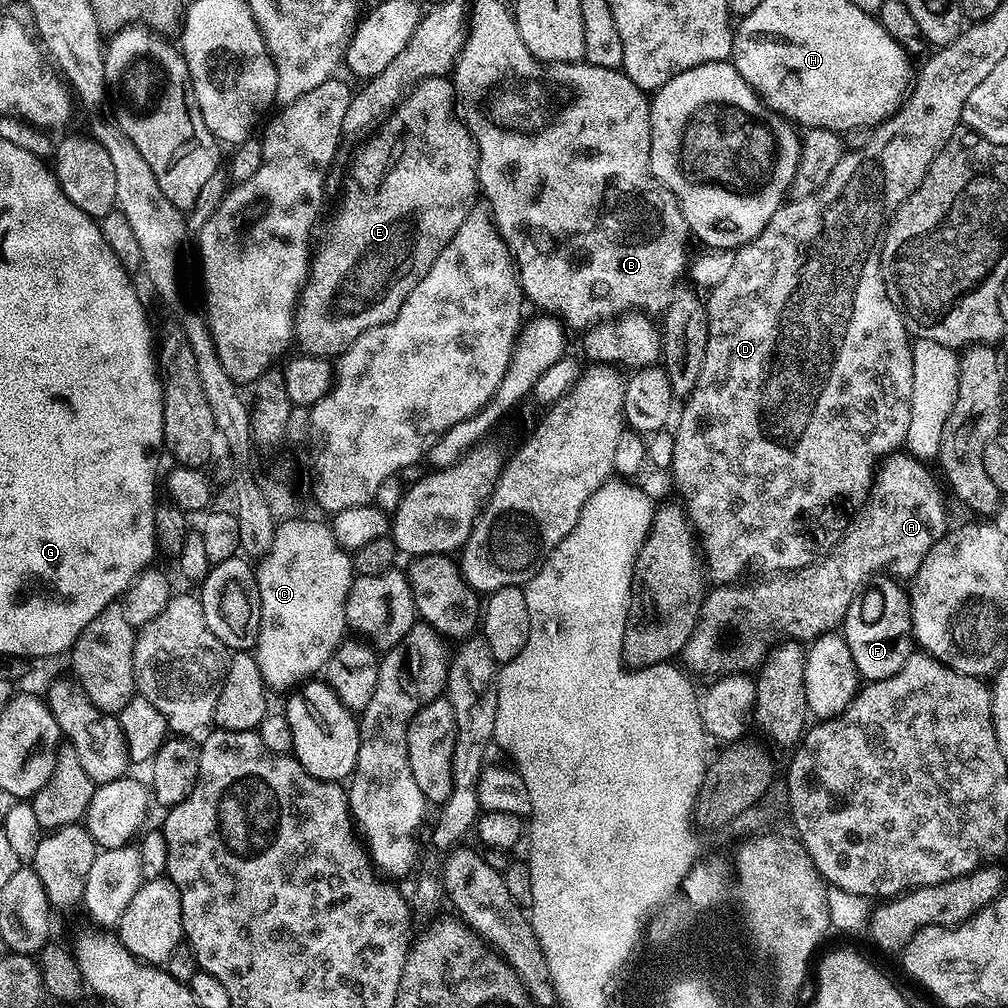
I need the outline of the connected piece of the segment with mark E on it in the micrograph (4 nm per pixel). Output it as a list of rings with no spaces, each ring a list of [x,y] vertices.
[[[443,76],[430,77],[421,80],[408,96],[397,105],[394,111],[379,125],[376,137],[369,142],[361,152],[360,161],[356,164],[356,170],[352,174],[352,181],[348,184],[348,190],[344,194],[344,205],[336,216],[336,240],[344,248],[324,248],[320,257],[313,259],[310,264],[310,275],[300,289],[300,298],[296,302],[296,315],[294,317],[294,340],[301,344],[303,351],[309,356],[323,356],[325,358],[339,357],[340,353],[353,344],[363,332],[374,326],[382,326],[390,322],[398,314],[400,307],[410,298],[410,290],[426,278],[430,266],[434,266],[434,258],[442,254],[444,247],[458,234],[458,226],[466,222],[466,218],[474,211],[478,204],[478,181],[476,179],[476,150],[472,142],[472,136],[468,129],[461,123],[456,115],[454,103],[454,89]]]

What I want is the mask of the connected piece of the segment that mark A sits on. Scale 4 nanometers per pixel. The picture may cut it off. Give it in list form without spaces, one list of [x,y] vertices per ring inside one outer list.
[[[897,450],[893,452],[891,456],[883,457],[878,467],[875,469],[872,478],[872,486],[868,490],[868,495],[864,497],[862,503],[859,505],[858,511],[851,517],[848,529],[844,531],[843,540],[841,540],[840,543],[828,553],[828,555],[820,557],[820,559],[815,560],[813,564],[807,564],[804,568],[794,568],[790,572],[781,572],[773,575],[771,578],[765,579],[768,580],[765,584],[756,584],[753,588],[736,588],[740,586],[713,587],[711,591],[705,595],[704,605],[700,611],[700,617],[694,626],[694,634],[690,634],[690,638],[684,647],[682,661],[684,660],[685,665],[683,664],[683,667],[687,669],[689,673],[705,672],[705,674],[708,675],[708,678],[716,678],[721,674],[755,673],[757,669],[760,668],[761,664],[767,659],[768,653],[776,640],[774,639],[776,632],[780,635],[780,638],[783,638],[785,641],[811,642],[817,640],[819,636],[825,636],[827,632],[837,631],[837,629],[839,629],[841,625],[849,619],[848,611],[850,611],[850,613],[853,611],[854,605],[857,603],[860,594],[864,592],[864,590],[867,589],[881,574],[887,573],[889,577],[895,578],[900,582],[911,581],[912,577],[915,576],[916,571],[918,571],[922,566],[926,554],[931,552],[932,548],[936,545],[936,541],[941,540],[945,532],[949,531],[950,528],[950,524],[948,524],[948,512],[944,509],[944,496],[940,493],[941,481],[939,479],[936,481],[935,478],[932,477],[932,472],[928,467],[929,465],[925,463],[925,461],[917,459],[915,456],[904,450]]]

